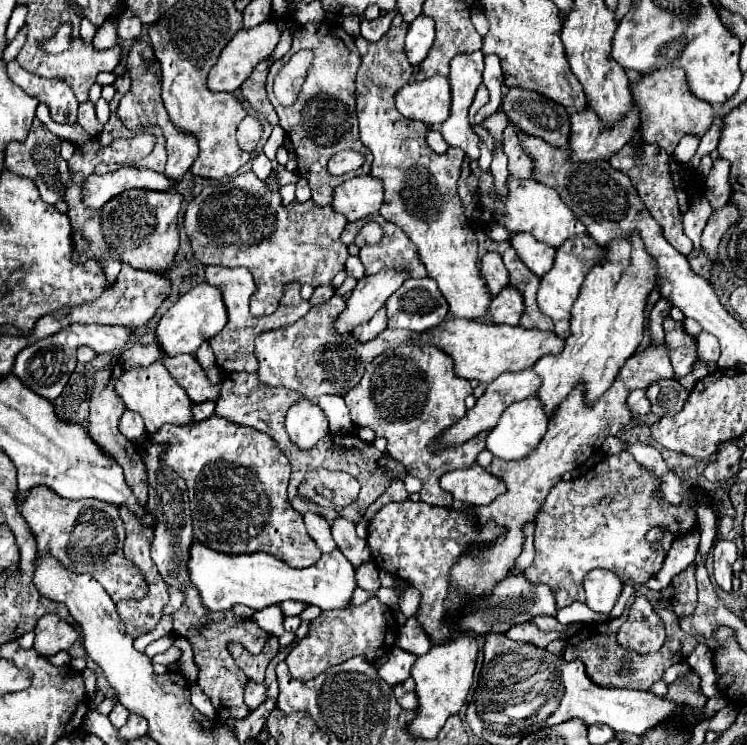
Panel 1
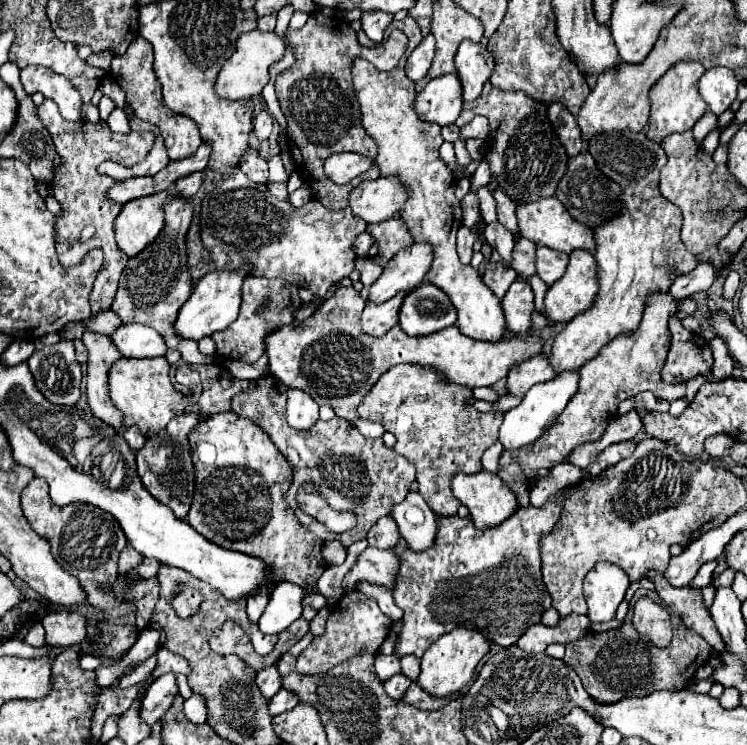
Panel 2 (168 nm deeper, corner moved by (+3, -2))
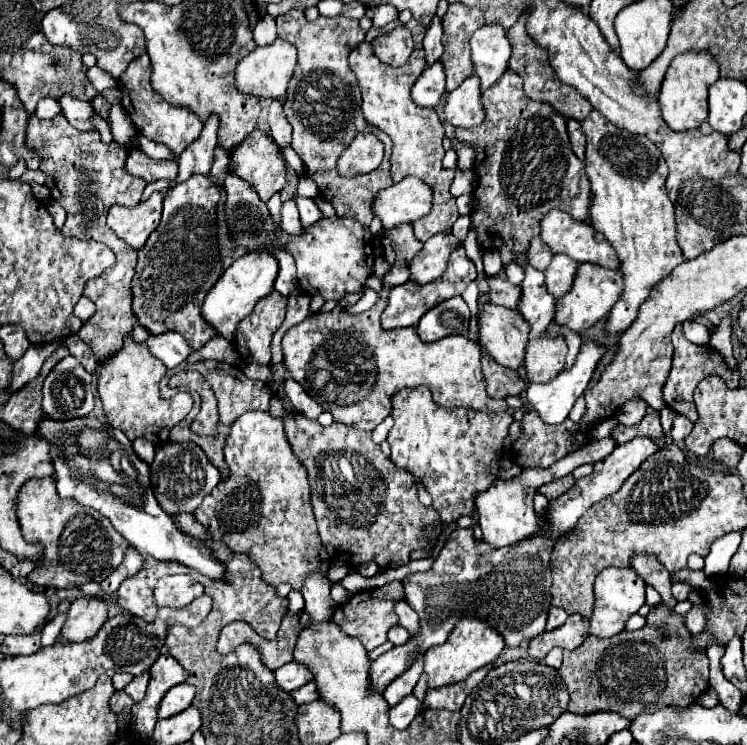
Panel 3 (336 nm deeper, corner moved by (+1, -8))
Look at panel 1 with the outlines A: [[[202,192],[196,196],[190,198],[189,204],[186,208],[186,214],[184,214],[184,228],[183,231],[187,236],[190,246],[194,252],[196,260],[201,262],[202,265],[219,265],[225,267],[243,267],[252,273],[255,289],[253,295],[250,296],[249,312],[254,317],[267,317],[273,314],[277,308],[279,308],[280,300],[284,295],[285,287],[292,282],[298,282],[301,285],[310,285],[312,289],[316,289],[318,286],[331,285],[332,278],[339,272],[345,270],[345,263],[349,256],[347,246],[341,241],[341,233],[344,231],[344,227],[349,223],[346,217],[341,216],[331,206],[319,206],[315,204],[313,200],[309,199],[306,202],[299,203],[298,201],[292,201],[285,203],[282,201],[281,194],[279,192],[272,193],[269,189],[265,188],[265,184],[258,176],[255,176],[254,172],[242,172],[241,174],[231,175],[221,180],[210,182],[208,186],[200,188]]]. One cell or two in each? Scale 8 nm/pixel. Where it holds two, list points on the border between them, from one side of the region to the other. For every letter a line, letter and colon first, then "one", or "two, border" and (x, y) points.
A: one

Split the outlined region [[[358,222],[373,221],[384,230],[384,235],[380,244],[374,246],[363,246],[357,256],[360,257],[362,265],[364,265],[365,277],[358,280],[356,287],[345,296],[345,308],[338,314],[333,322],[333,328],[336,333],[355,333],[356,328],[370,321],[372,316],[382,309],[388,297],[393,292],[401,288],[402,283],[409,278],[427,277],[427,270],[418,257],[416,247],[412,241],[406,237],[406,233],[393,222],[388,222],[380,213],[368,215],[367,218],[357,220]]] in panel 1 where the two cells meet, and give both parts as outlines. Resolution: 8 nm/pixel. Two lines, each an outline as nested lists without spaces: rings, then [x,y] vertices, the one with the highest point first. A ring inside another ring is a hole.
[[[380,213],[357,221],[373,221],[380,224],[384,230],[380,244],[363,246],[357,255],[364,265],[365,276],[381,272],[381,269],[393,269],[405,272],[409,278],[427,277],[426,267],[420,261],[416,247],[396,224],[385,220]]]
[[[381,269],[381,272],[360,278],[356,287],[345,296],[345,308],[333,322],[336,333],[355,333],[356,328],[382,309],[388,297],[406,280],[405,272],[393,269]]]

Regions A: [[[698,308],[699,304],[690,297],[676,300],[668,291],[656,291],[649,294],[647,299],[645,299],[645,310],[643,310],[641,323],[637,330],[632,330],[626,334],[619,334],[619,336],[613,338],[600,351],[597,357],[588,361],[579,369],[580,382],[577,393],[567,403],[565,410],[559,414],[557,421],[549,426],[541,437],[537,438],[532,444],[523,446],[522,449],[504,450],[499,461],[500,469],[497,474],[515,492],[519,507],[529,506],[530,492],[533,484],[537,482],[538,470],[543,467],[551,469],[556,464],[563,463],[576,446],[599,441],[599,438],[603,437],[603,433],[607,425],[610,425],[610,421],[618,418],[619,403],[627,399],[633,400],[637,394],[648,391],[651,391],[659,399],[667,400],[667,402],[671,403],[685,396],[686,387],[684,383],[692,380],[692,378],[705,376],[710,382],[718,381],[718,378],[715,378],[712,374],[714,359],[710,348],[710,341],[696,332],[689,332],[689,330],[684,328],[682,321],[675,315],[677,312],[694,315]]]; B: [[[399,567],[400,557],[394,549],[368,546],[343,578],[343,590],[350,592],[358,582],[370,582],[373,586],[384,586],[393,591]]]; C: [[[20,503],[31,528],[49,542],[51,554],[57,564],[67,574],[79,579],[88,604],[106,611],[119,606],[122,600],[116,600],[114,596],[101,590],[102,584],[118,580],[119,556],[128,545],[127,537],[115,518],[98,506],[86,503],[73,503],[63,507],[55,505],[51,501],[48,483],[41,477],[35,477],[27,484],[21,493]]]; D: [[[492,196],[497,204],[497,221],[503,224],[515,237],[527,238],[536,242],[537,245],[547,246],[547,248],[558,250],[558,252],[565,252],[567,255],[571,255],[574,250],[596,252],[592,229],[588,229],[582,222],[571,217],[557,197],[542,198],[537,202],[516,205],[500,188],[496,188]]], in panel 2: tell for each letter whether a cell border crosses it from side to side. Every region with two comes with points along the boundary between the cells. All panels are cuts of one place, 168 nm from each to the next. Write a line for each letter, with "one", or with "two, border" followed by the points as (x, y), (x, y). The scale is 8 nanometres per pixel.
A: two, border (675, 316), (673, 315), (668, 320), (670, 344), (659, 375), (667, 383), (683, 384)
B: one
C: one
D: two, border (517, 205), (515, 207), (515, 217), (518, 225), (518, 236)

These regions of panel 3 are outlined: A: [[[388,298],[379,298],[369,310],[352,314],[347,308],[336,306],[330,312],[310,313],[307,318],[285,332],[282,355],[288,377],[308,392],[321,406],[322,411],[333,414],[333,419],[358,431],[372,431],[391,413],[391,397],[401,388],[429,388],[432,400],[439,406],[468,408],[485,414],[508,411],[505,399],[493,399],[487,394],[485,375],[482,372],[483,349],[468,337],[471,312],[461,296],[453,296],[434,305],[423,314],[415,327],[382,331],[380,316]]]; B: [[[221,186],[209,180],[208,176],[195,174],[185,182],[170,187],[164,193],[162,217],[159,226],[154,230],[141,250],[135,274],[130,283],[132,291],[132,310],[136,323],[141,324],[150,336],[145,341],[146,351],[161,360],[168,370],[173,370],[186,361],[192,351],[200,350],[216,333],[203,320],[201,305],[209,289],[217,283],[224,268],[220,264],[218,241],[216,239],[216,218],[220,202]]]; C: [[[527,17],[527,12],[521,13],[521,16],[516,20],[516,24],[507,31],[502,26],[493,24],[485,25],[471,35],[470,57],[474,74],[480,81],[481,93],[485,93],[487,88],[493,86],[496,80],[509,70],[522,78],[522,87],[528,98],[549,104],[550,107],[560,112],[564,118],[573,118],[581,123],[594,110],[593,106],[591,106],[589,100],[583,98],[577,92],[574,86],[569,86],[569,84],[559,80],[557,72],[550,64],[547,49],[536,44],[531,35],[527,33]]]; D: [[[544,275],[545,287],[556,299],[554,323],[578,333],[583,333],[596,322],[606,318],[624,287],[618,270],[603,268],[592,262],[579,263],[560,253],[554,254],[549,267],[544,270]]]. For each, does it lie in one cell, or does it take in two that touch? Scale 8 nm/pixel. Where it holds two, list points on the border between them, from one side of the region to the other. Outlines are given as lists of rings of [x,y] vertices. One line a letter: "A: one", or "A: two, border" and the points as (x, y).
A: two, border (414, 327), (417, 335), (425, 341), (434, 341), (445, 335), (467, 335)
B: two, border (150, 335), (163, 331), (176, 331), (184, 338), (192, 350)
C: two, border (507, 31), (506, 37), (511, 48), (507, 61), (508, 69)
D: two, border (580, 263), (574, 273), (572, 284), (561, 297), (556, 299)

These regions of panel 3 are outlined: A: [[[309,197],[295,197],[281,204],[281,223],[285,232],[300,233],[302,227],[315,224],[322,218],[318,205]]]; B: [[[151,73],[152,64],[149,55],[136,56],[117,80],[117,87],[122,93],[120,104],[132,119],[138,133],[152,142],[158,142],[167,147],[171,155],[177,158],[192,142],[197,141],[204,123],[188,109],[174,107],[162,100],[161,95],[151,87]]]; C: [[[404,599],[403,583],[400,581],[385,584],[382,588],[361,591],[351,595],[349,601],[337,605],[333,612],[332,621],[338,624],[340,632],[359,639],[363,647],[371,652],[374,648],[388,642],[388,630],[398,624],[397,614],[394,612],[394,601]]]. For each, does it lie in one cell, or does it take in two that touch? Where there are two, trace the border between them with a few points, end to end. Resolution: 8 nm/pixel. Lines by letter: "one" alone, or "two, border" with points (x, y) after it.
A: two, border (296, 198), (295, 204), (299, 221), (303, 225)
B: one
C: one

